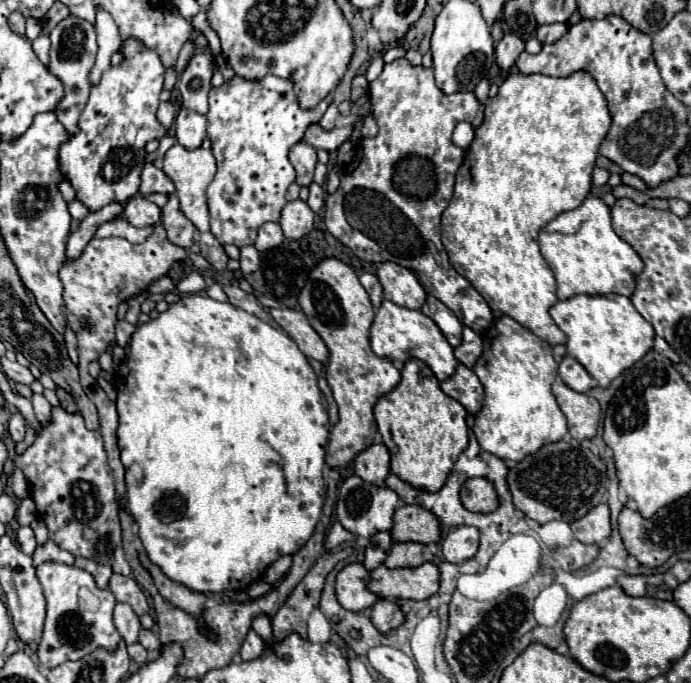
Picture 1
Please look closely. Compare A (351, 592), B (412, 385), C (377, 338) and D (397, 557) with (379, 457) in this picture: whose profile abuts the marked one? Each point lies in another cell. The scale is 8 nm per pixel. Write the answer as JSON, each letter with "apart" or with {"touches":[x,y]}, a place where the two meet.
{"A":"apart","B":{"touches":[389,453]},"C":"apart","D":"apart"}

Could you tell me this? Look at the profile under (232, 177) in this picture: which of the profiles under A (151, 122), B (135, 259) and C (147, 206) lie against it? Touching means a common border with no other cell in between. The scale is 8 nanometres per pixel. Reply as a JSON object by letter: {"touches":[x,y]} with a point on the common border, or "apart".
{"A":"apart","B":"apart","C":"apart"}

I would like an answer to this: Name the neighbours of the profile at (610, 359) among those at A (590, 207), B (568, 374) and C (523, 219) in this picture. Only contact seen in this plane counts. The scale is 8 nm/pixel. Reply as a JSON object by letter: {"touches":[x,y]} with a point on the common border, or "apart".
{"A":{"touches":[596,294]},"B":{"touches":[583,368]},"C":{"touches":[555,322]}}

